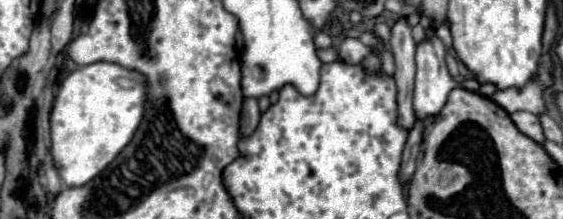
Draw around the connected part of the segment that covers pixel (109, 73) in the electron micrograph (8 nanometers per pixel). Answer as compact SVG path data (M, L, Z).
M94 62L66 76L50 112L54 166L66 186L82 186L98 176L134 138L146 102L146 78L114 62Z

